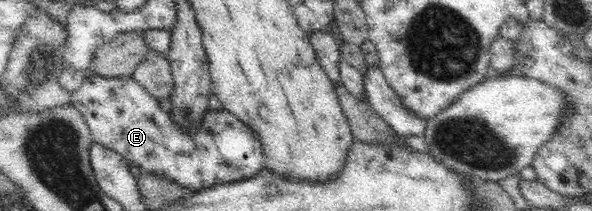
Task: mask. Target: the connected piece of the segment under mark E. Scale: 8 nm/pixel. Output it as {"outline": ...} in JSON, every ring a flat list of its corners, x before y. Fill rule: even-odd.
{"outline":[[91,74,71,93,71,104,83,114,93,141,121,155,129,165,137,165,197,192,215,184,237,182,265,169,265,153,257,134,228,110,209,110,200,132,189,139,175,129,170,113,165,113,133,77,106,78]]}

